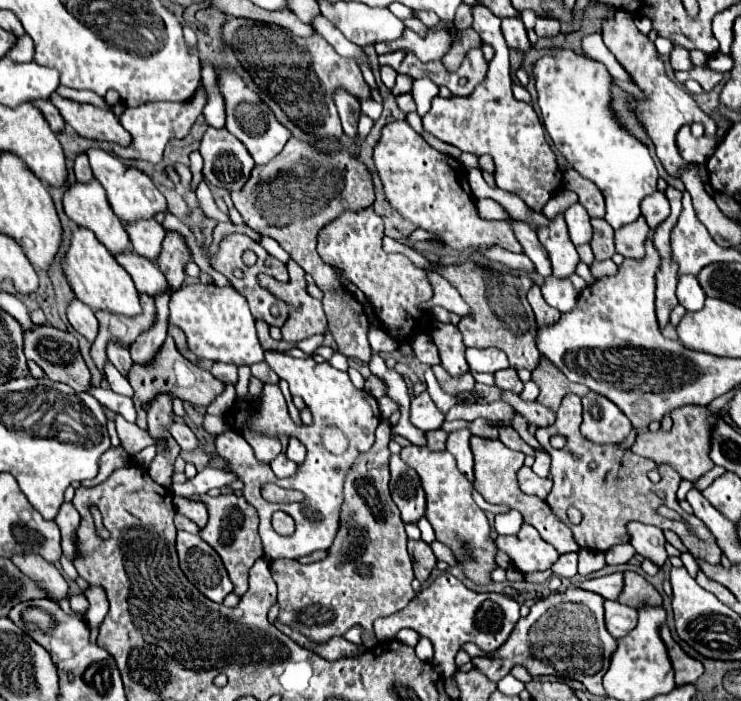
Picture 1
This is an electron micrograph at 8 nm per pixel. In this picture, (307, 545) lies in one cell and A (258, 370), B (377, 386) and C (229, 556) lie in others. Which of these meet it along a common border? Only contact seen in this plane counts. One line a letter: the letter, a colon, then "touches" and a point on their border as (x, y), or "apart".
A: touches (272, 369)
B: touches (370, 394)
C: touches (258, 522)

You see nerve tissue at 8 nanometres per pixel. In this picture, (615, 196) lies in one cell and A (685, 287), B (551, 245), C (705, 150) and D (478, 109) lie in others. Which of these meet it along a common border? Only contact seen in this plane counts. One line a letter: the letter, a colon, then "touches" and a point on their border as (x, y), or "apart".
A: apart
B: apart
C: apart
D: touches (543, 125)

